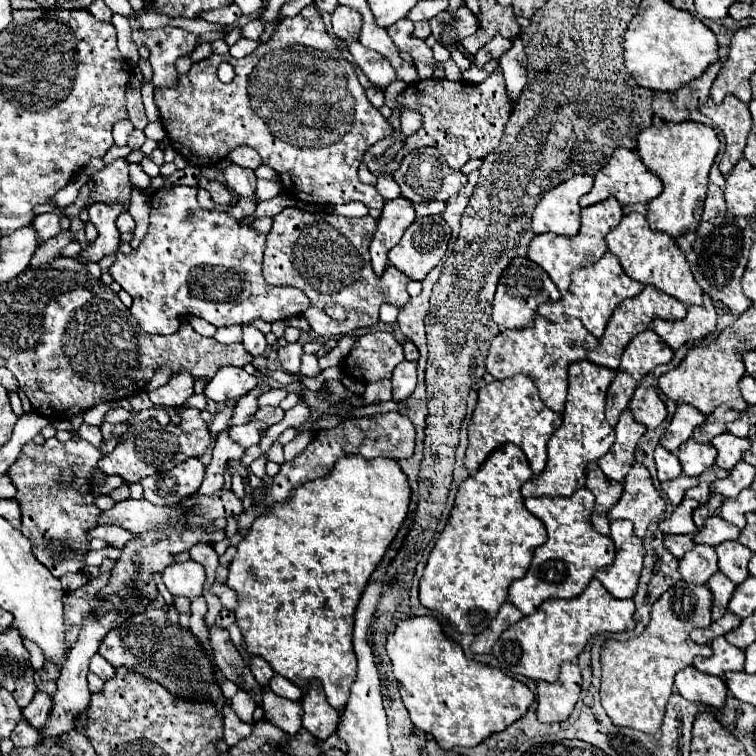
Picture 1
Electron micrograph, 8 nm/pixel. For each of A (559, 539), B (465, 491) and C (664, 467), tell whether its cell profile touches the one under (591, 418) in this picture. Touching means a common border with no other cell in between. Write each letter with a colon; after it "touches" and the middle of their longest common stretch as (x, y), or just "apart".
A: touches (554, 496)
B: touches (521, 487)
C: apart

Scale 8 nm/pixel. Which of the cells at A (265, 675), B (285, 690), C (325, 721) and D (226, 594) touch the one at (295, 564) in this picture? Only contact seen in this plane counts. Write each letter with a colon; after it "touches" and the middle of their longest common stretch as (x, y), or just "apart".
A: touches (266, 661)
B: touches (290, 681)
C: touches (324, 693)
D: touches (236, 595)

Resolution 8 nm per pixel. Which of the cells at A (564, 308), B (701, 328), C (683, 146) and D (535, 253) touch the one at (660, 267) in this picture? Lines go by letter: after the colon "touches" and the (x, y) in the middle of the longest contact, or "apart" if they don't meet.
A: touches (624, 270)
B: touches (697, 304)
C: touches (658, 231)
D: touches (609, 231)

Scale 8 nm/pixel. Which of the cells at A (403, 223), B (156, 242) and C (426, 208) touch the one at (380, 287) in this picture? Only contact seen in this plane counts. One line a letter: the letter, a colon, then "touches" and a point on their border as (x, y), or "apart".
A: touches (370, 254)
B: touches (282, 284)
C: apart

